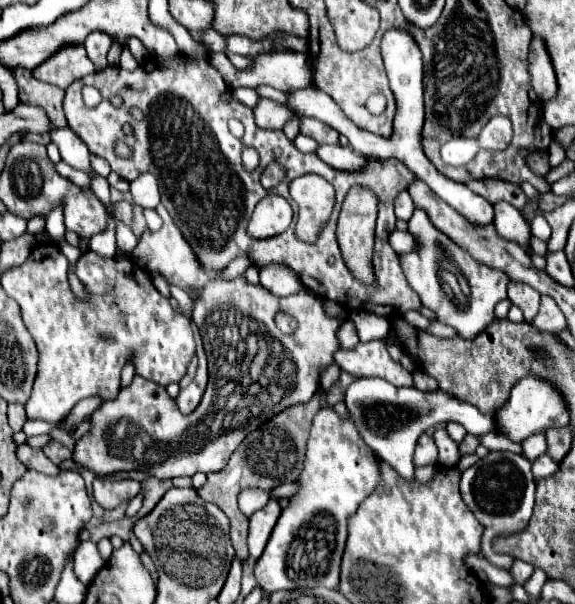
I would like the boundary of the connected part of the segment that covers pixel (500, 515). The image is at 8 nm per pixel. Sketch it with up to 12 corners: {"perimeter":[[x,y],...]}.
{"perimeter":[[490,452],[462,474],[464,504],[484,526],[480,554],[508,570],[492,538],[522,530],[536,482],[530,462]]}

